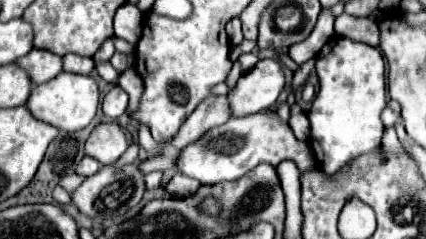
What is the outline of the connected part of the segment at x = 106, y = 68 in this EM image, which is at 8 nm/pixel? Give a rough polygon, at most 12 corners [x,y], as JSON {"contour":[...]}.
{"contour":[[109,61],[96,66],[99,75],[115,83],[119,73]]}

